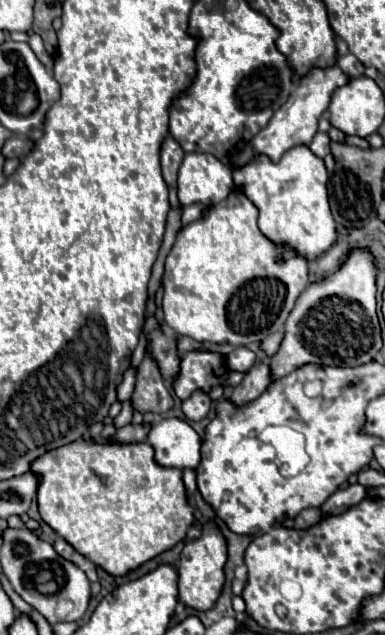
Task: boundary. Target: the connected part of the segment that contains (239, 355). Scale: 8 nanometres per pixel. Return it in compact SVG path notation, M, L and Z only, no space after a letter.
M238 347L234 349L228 357L226 357L226 363L230 367L230 371L240 371L240 373L246 373L252 365L254 365L254 353L246 347Z

